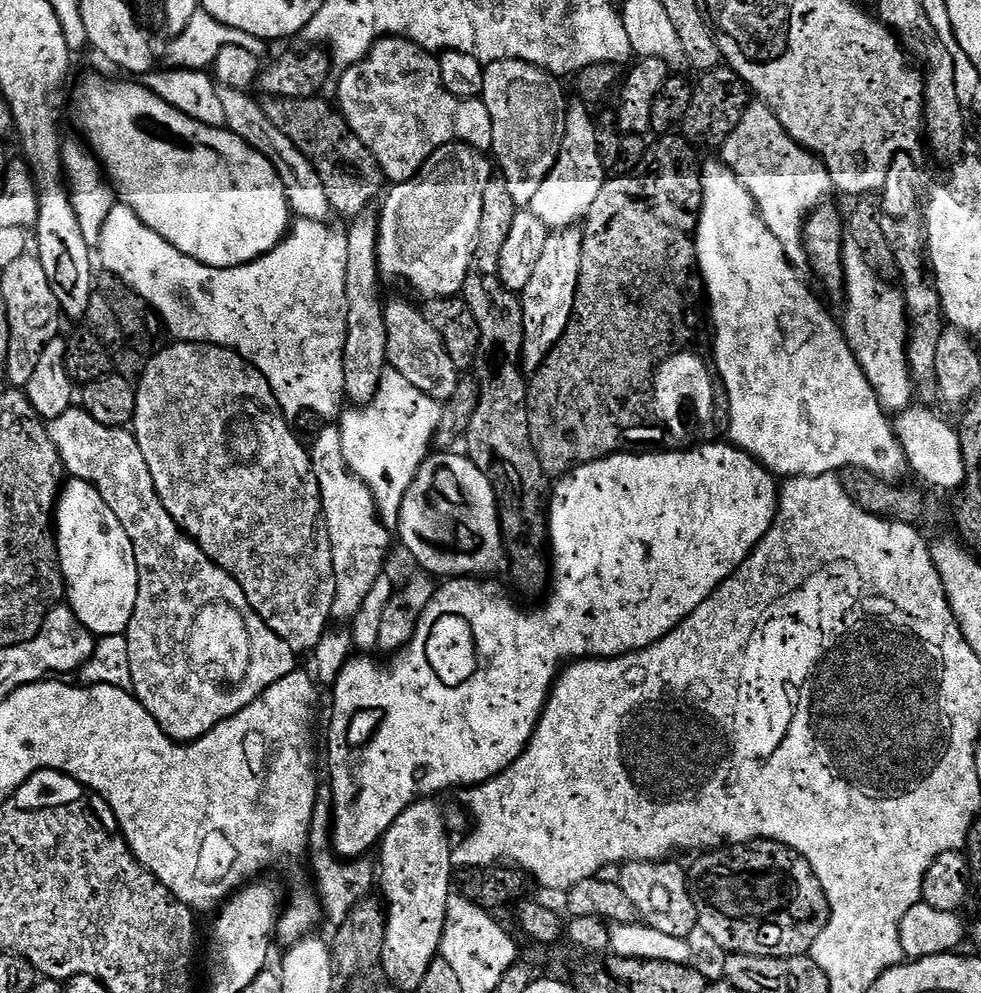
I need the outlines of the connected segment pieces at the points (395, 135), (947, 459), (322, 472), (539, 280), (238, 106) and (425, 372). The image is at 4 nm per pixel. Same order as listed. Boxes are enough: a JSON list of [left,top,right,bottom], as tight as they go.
[[335,36,494,184],[894,406,964,489],[310,424,392,622],[522,226,584,374],[216,87,334,221],[384,300,462,401]]

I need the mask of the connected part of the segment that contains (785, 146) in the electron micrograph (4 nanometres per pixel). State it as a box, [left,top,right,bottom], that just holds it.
[722,102,833,265]

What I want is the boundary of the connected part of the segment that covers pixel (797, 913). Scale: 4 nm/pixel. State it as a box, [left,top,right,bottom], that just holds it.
[686,840,828,960]

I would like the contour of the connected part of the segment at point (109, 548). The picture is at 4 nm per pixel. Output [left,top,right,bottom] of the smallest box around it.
[54,478,138,638]

